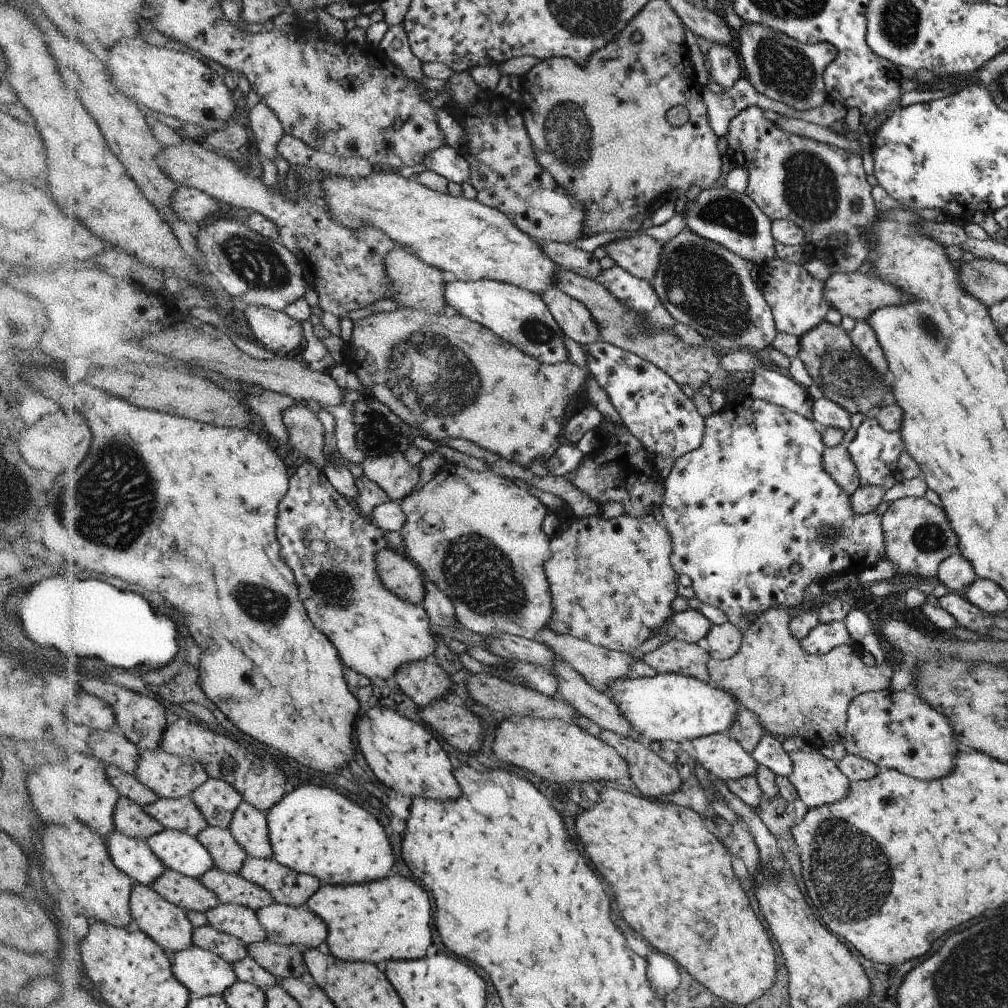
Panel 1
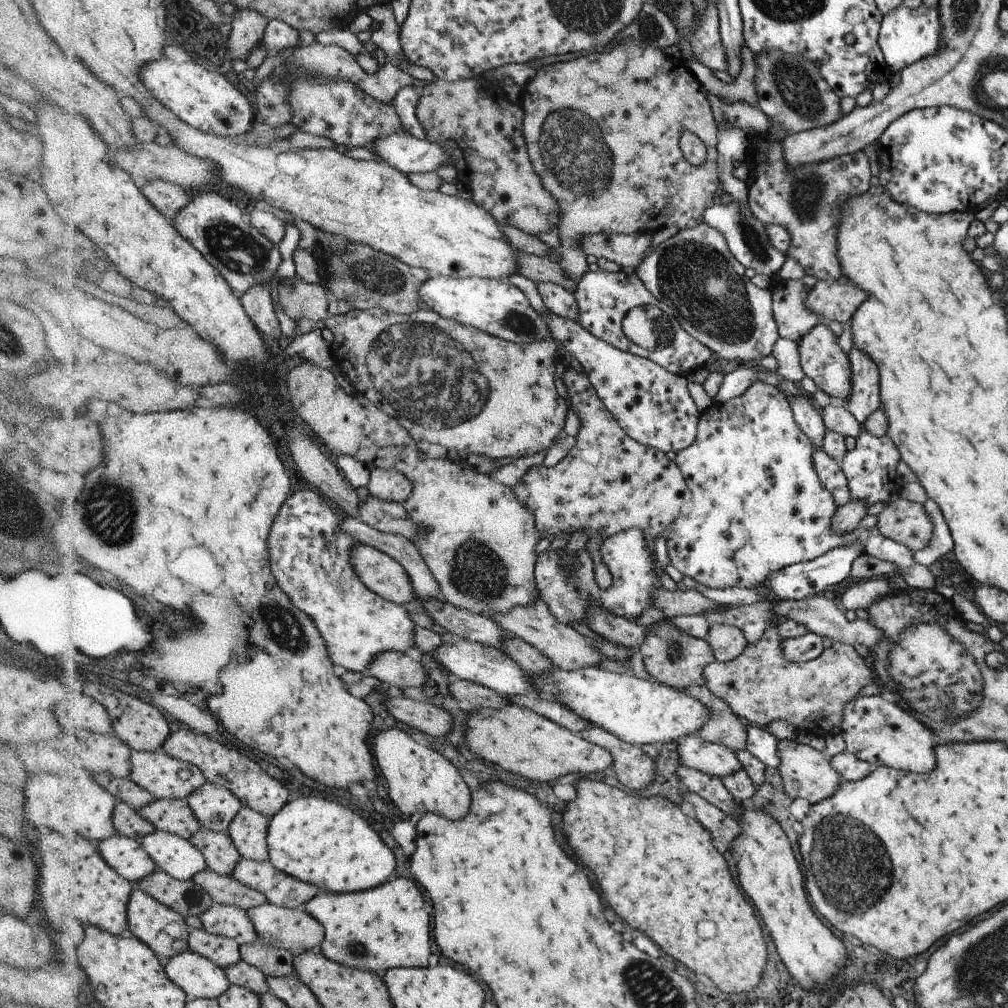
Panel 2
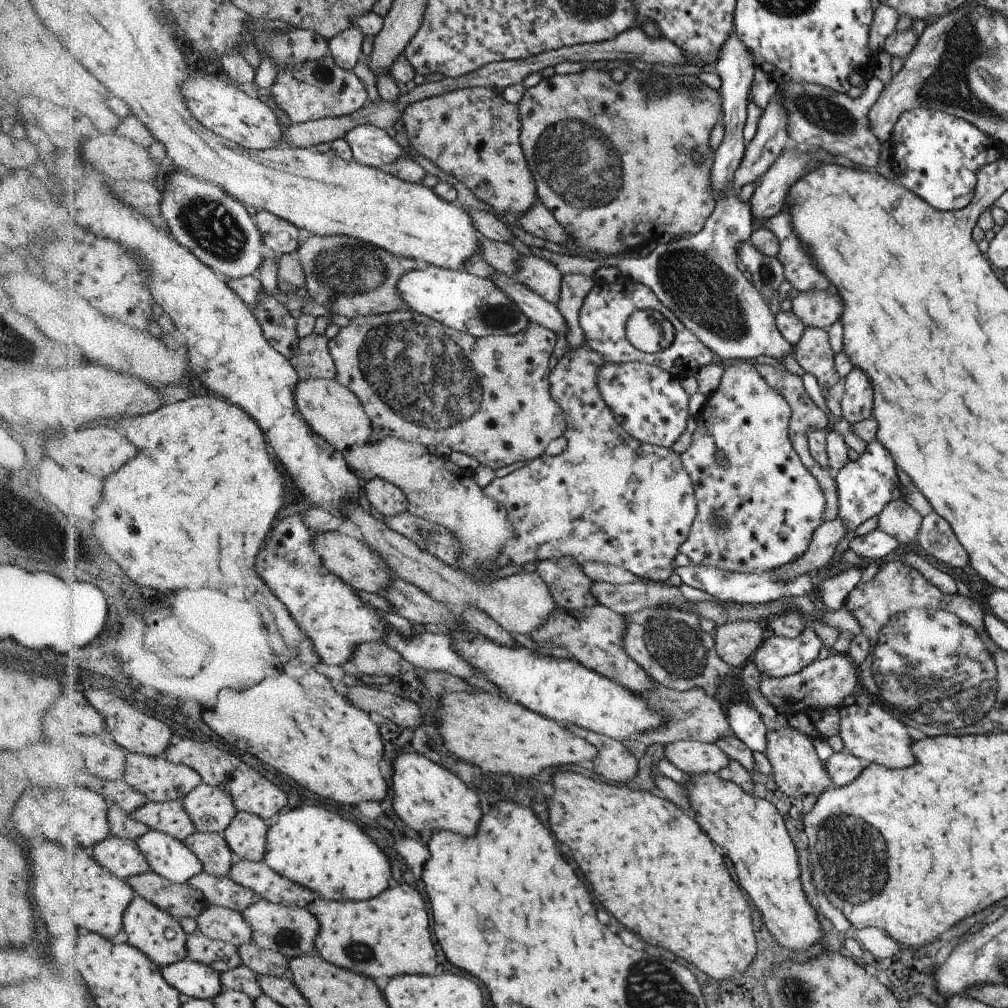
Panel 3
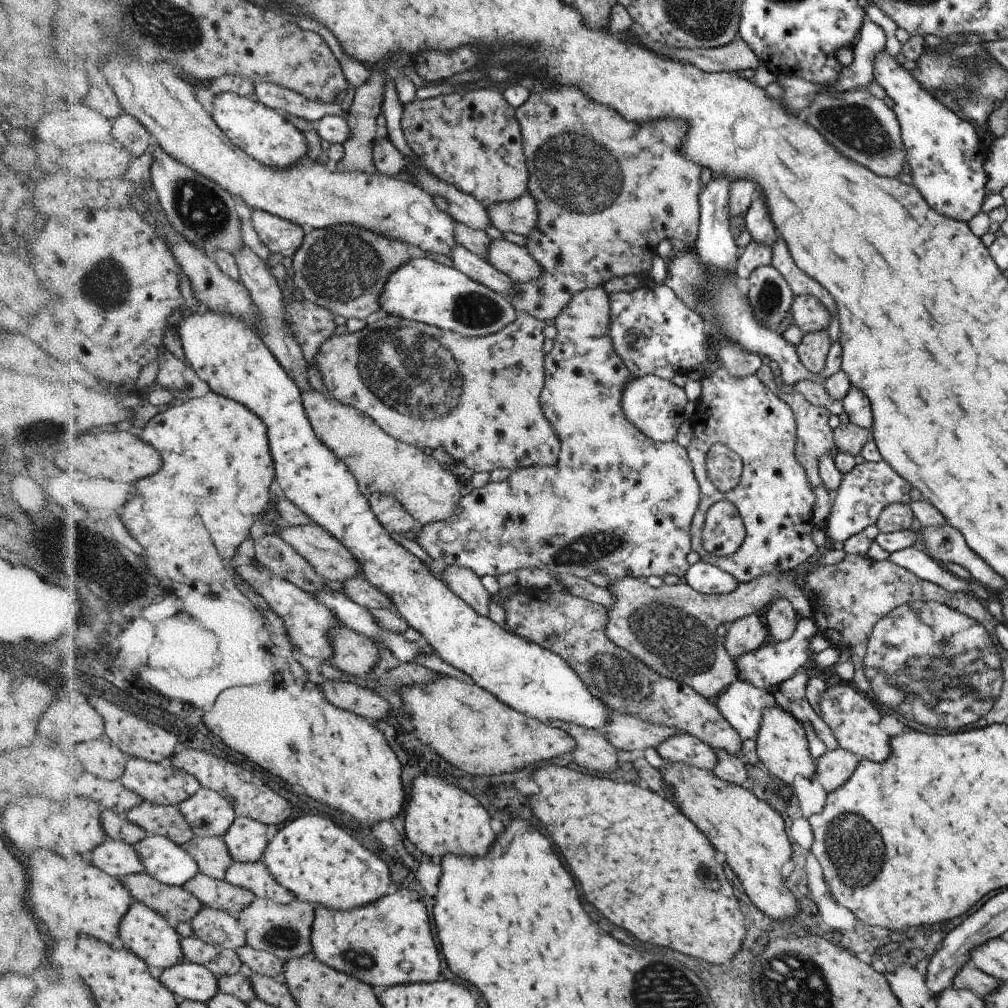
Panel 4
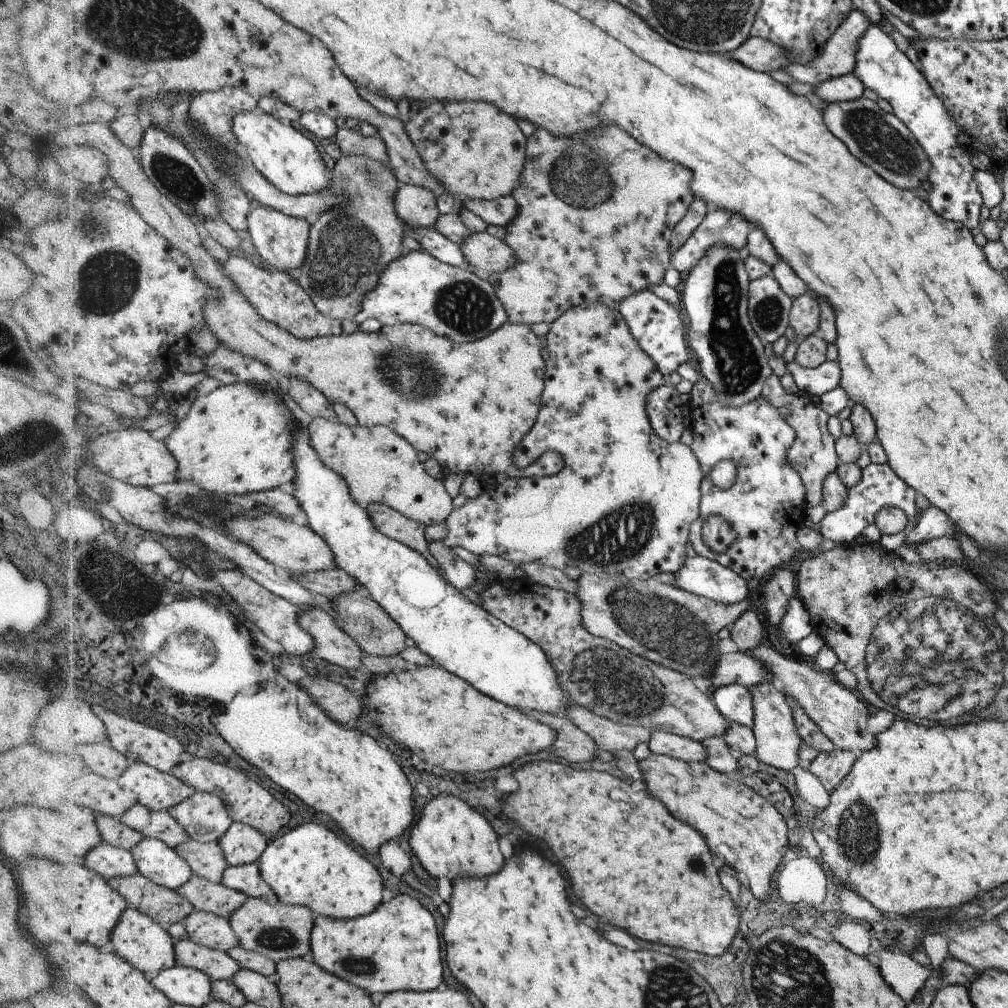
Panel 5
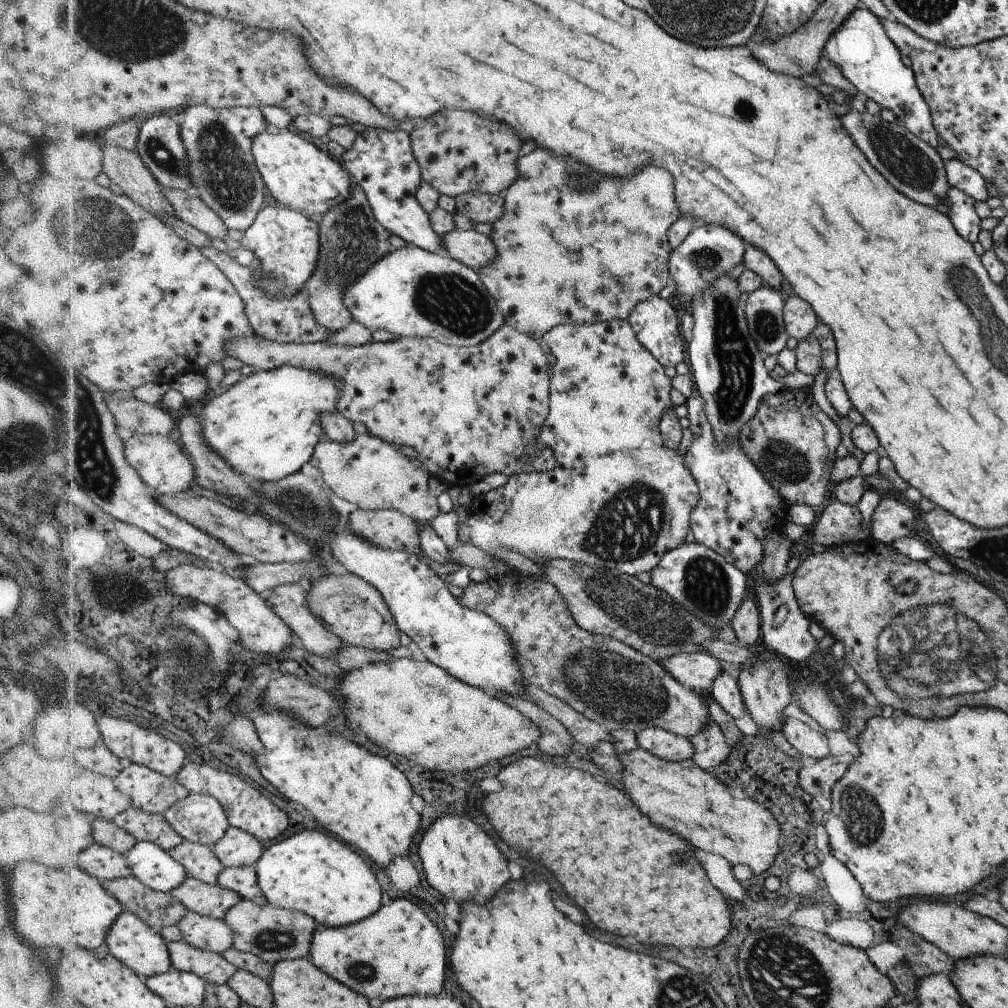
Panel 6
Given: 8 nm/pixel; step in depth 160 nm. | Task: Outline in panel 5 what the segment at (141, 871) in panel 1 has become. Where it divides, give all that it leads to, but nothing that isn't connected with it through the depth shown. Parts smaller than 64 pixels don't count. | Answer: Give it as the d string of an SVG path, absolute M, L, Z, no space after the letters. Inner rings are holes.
M106 841L88 853L84 863L90 870L100 873L109 880L116 877L129 877L141 872L133 851Z

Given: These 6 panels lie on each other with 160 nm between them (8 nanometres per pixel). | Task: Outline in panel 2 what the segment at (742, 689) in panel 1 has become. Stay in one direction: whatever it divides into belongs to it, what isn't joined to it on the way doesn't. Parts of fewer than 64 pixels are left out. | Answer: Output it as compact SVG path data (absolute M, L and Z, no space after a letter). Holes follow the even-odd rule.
M768 626L762 638L755 645L748 645L738 658L725 663L718 661L710 664L704 672L704 685L748 724L768 728L767 724L772 720L787 720L798 730L805 728L815 736L840 734L846 702L852 701L864 686L876 682L870 663L858 655L852 645L839 642L835 642L812 661L791 663L784 658L782 644L784 640L778 634L777 626Z

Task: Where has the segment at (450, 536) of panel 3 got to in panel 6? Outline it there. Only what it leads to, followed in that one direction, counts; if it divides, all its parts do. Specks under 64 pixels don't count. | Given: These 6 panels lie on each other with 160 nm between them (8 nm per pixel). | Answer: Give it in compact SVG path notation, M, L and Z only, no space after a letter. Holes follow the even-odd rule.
M627 319L613 321L598 321L595 323L564 323L549 330L542 339L544 346L552 358L554 372L554 394L550 394L550 402L554 402L554 414L550 414L550 422L546 422L546 430L542 430L542 438L556 438L556 454L558 454L558 468L544 472L524 472L508 477L507 483L496 490L490 490L484 497L484 508L480 513L470 514L467 524L458 524L459 540L466 544L473 544L481 549L510 549L520 552L524 556L546 558L548 560L566 560L585 562L590 566L602 566L603 569L618 569L635 577L641 572L652 570L669 550L680 546L688 534L688 520L697 506L699 488L696 478L685 464L684 457L675 450L664 446L664 435L660 424L663 415L673 408L670 390L672 382L664 374L662 364L648 352L636 338L634 329Z

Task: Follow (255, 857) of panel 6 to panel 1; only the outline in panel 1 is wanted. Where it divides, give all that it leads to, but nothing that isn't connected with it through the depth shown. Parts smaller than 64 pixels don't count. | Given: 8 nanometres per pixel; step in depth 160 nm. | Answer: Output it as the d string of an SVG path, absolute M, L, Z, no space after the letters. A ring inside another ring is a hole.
M244 801L230 828L249 856L274 859L275 850L270 832L269 813Z

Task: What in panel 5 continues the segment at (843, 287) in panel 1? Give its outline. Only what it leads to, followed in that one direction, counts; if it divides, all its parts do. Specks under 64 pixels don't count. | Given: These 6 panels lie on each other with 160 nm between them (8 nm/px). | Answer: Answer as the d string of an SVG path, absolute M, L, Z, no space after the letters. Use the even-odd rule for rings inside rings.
M803 294L794 299L790 326L795 330L798 339L818 333L820 322L821 312L816 298L812 298L810 294Z

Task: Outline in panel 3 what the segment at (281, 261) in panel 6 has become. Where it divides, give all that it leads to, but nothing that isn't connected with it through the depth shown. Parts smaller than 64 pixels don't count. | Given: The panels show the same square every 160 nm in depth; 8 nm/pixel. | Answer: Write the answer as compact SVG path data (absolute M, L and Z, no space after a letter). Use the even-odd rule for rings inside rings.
M266 210L256 215L256 222L264 234L267 250L281 256L301 249L303 235L296 224Z

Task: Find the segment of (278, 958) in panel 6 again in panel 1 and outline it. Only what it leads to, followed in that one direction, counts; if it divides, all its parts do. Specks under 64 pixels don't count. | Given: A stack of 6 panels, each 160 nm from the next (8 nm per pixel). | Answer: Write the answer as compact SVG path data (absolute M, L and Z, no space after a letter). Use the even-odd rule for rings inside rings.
M274 903L258 911L268 938L281 945L298 945L309 950L322 946L329 936L326 923L309 905L303 907Z

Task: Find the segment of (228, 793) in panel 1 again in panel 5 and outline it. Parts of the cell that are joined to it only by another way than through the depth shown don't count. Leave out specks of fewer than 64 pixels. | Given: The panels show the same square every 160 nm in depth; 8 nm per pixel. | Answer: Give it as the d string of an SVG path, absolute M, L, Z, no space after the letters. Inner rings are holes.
M197 793L188 800L181 802L170 810L172 814L186 827L192 839L203 843L220 842L233 827L235 820L230 816L229 806L219 794Z

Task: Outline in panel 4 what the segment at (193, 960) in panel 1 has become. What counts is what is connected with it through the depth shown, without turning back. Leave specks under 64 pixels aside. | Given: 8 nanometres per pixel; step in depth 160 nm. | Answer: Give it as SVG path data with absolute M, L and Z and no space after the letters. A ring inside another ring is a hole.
M190 961L166 969L160 979L181 1000L209 1003L221 991L220 978L210 967Z

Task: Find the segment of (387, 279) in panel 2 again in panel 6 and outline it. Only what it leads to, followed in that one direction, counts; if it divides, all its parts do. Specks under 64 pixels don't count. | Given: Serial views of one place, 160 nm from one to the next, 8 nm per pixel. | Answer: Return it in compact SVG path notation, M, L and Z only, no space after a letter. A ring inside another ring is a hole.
M354 183L353 194L342 205L329 211L321 225L322 266L318 266L318 274L308 282L306 291L310 295L311 307L315 321L330 333L341 331L353 321L352 314L344 302L345 290L370 270L382 257L392 252L388 238L391 232L378 222L373 214L365 191Z

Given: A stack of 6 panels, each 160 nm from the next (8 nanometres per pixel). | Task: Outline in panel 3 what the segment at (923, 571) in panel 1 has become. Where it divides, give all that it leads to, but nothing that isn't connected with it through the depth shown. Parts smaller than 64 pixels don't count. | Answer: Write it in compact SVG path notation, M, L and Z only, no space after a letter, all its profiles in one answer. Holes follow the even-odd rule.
M902 497L892 500L884 506L884 510L878 516L878 529L892 538L898 540L898 544L912 544L921 530L922 518L920 514L908 506Z

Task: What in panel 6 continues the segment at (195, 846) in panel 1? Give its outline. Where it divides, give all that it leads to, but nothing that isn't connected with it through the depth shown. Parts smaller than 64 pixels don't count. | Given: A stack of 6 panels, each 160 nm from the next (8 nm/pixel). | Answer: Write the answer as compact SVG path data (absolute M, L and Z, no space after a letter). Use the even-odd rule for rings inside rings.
M139 841L130 850L127 857L129 858L130 866L133 868L134 875L157 891L172 893L179 886L184 885L190 877L186 867L173 857L171 851L164 850L164 848L158 846L158 843L153 843L152 841Z

